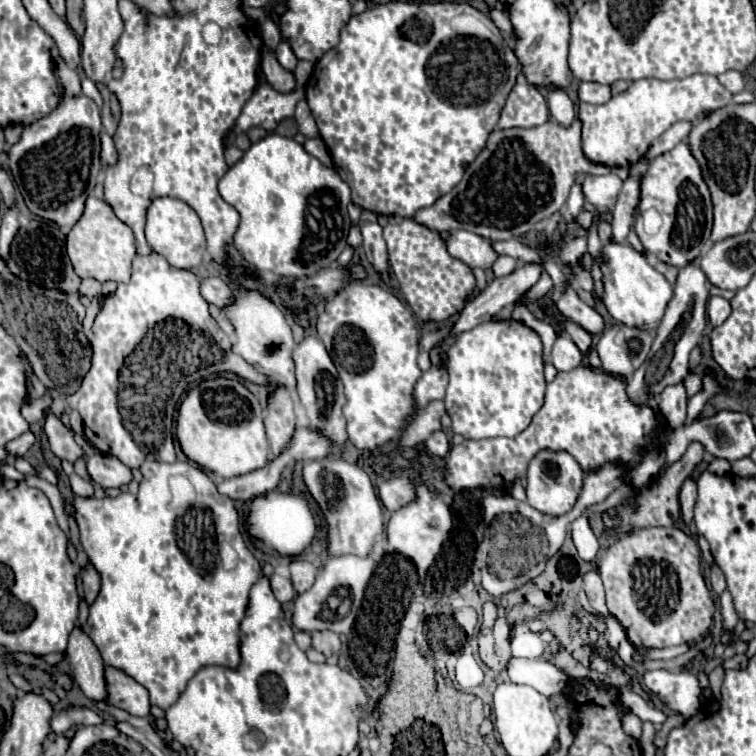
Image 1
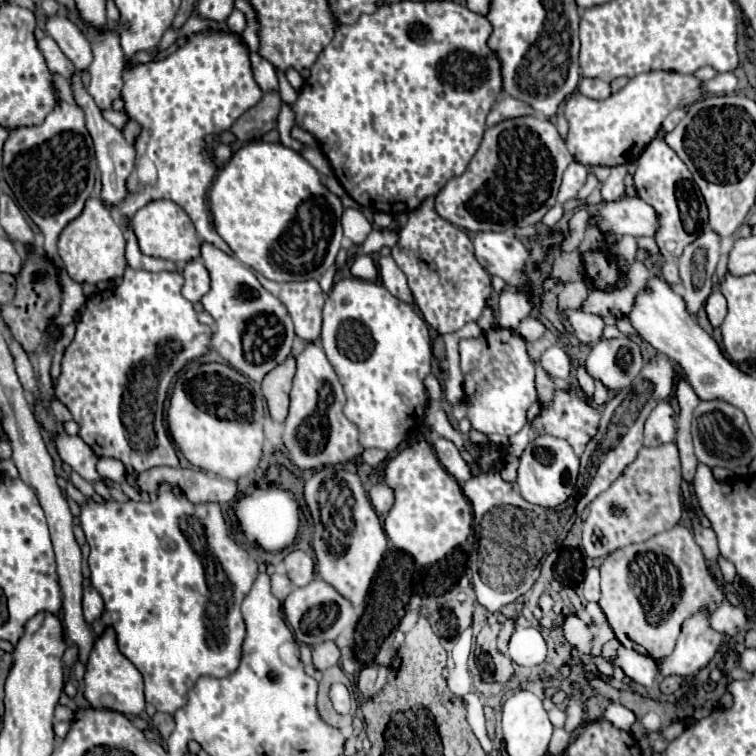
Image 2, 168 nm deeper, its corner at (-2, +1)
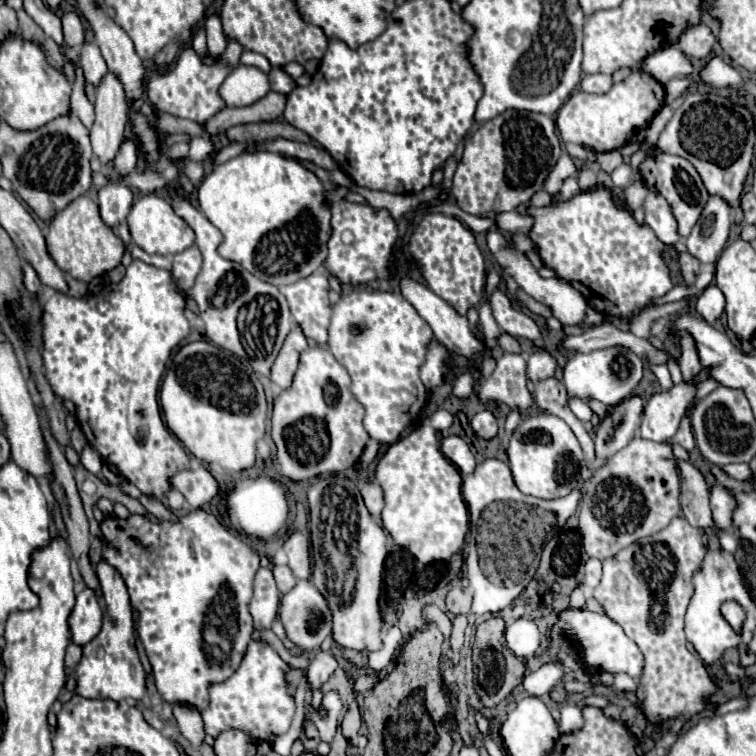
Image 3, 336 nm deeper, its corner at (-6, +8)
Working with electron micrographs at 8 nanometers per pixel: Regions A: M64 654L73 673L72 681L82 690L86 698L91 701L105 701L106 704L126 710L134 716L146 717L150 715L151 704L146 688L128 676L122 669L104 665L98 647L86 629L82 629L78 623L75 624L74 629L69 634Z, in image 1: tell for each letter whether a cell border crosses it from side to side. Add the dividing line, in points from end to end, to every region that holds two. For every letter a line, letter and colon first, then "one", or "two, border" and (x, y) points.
A: two, border (105, 665), (103, 667), (106, 688), (105, 700)

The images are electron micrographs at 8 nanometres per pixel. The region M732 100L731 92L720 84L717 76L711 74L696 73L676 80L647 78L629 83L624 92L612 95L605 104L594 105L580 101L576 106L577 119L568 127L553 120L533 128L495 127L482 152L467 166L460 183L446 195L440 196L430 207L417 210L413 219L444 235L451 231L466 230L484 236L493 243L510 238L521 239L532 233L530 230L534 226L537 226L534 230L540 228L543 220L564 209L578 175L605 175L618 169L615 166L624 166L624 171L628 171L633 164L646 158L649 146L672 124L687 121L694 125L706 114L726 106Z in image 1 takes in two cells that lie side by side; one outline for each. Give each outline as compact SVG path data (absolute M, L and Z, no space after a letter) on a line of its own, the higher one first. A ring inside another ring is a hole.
M696 73L682 79L657 80L642 79L629 83L628 88L616 95L612 95L605 104L588 104L580 101L577 107L577 120L581 123L581 147L583 156L592 164L609 166L610 169L618 169L615 166L624 166L628 171L633 164L637 164L642 158L646 158L649 146L654 140L672 124L678 121L691 122L693 125L702 120L703 116L726 106L733 100L731 92L724 88L718 81L718 77L711 74Z
M577 119L573 120L568 127L561 126L553 120L533 128L503 129L495 127L482 152L478 154L474 162L467 166L460 183L446 195L440 196L430 207L417 210L413 219L444 235L451 233L451 231L466 230L484 236L493 243L510 238L521 239L522 236L532 233L530 230L534 226L537 226L534 230L540 228L543 220L564 209L572 185L578 175L582 173L605 175L611 170L609 166L592 164L583 156L581 123Z

